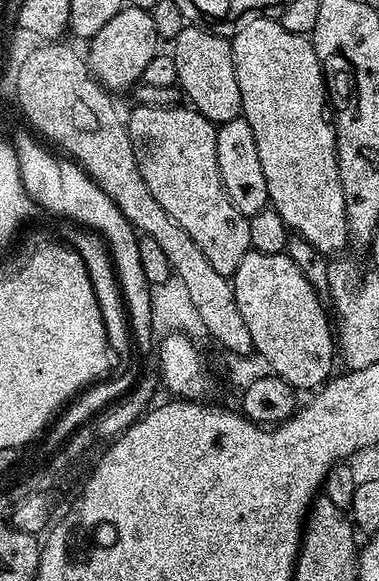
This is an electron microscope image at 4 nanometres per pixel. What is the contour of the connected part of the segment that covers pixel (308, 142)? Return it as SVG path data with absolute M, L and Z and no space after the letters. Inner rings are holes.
M260 18L244 22L249 24L241 23L230 43L240 91L240 111L242 119L250 122L250 130L254 130L254 142L258 142L258 158L262 161L262 174L266 174L268 203L282 214L282 222L286 222L289 233L306 238L314 250L340 254L350 244L350 237L346 198L342 198L342 178L338 174L336 129L330 116L328 120L328 100L324 97L324 72L320 69L322 57L314 50L308 36L286 30L279 19L256 19Z

